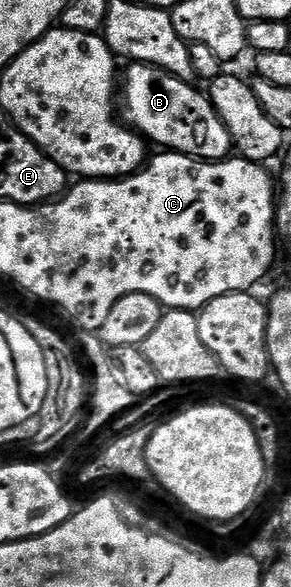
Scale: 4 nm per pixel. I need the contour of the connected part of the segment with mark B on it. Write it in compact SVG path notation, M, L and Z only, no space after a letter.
M135 62L127 67L120 86L120 106L126 109L125 121L143 138L153 145L155 142L158 148L207 162L220 162L231 157L232 143L228 128L224 120L220 120L209 97L197 90L197 85L174 78L160 67L143 62Z

